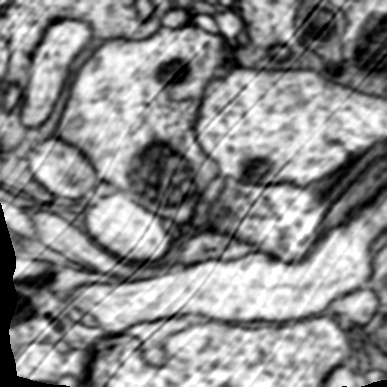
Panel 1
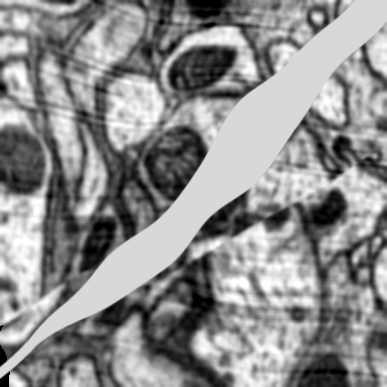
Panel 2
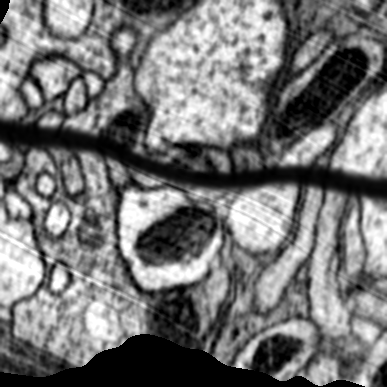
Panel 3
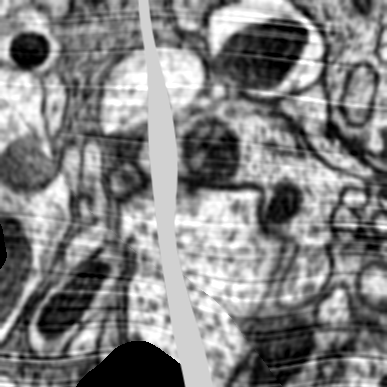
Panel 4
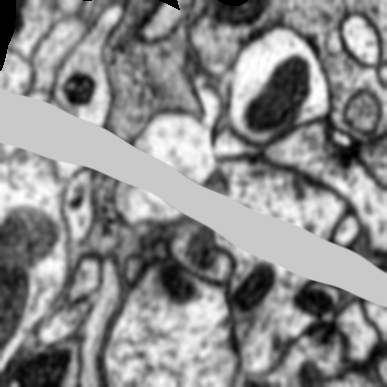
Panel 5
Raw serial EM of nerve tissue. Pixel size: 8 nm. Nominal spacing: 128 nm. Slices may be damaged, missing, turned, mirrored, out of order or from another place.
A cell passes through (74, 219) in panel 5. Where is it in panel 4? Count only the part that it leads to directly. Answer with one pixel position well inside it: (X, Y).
(56, 98)

